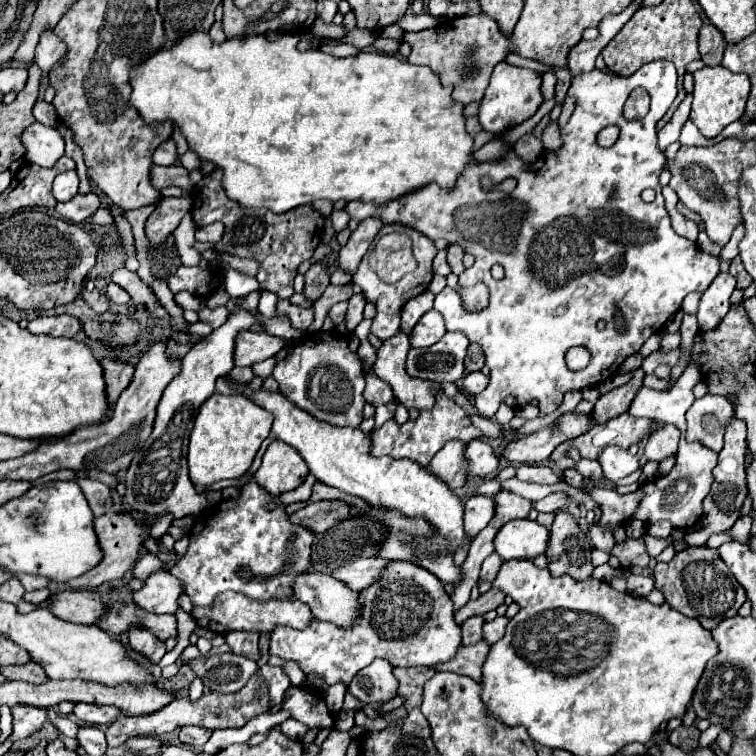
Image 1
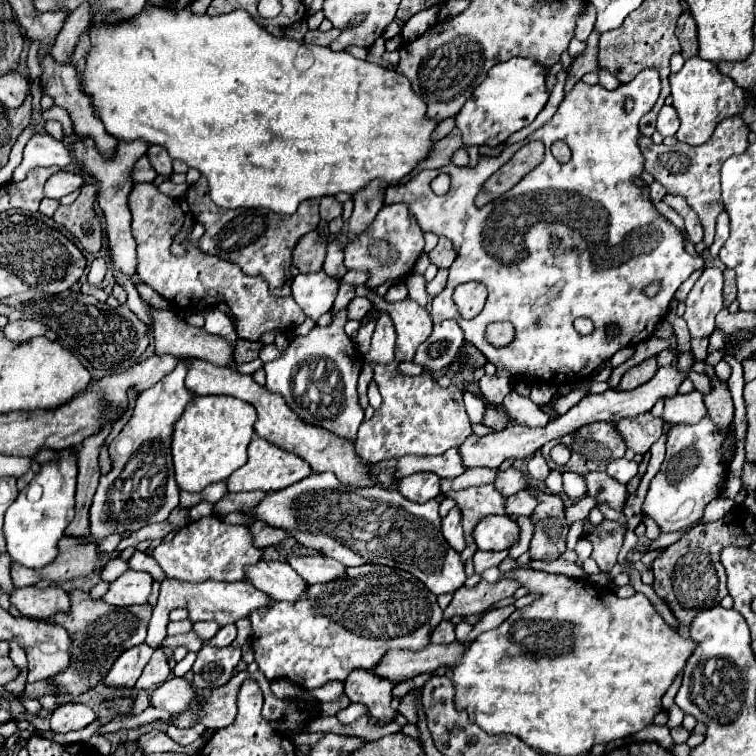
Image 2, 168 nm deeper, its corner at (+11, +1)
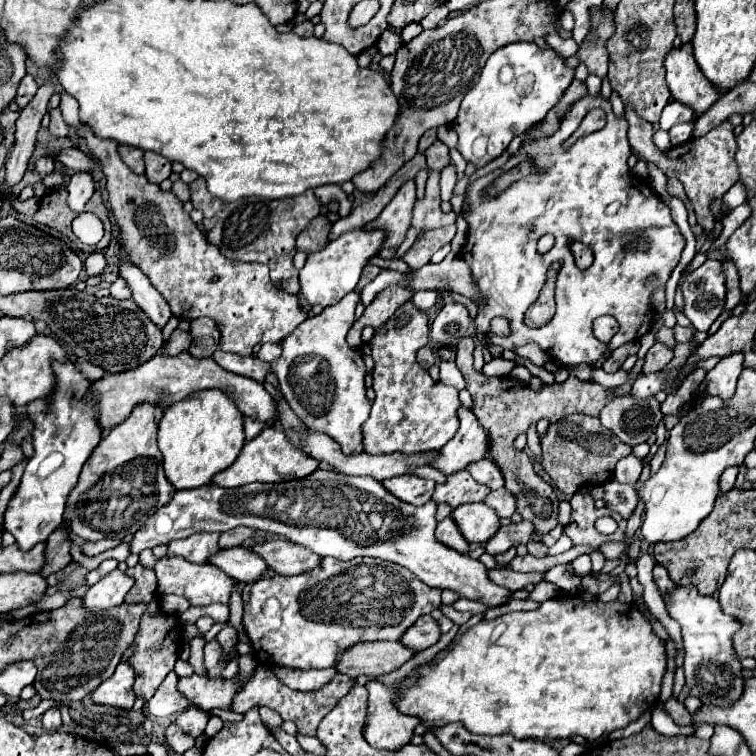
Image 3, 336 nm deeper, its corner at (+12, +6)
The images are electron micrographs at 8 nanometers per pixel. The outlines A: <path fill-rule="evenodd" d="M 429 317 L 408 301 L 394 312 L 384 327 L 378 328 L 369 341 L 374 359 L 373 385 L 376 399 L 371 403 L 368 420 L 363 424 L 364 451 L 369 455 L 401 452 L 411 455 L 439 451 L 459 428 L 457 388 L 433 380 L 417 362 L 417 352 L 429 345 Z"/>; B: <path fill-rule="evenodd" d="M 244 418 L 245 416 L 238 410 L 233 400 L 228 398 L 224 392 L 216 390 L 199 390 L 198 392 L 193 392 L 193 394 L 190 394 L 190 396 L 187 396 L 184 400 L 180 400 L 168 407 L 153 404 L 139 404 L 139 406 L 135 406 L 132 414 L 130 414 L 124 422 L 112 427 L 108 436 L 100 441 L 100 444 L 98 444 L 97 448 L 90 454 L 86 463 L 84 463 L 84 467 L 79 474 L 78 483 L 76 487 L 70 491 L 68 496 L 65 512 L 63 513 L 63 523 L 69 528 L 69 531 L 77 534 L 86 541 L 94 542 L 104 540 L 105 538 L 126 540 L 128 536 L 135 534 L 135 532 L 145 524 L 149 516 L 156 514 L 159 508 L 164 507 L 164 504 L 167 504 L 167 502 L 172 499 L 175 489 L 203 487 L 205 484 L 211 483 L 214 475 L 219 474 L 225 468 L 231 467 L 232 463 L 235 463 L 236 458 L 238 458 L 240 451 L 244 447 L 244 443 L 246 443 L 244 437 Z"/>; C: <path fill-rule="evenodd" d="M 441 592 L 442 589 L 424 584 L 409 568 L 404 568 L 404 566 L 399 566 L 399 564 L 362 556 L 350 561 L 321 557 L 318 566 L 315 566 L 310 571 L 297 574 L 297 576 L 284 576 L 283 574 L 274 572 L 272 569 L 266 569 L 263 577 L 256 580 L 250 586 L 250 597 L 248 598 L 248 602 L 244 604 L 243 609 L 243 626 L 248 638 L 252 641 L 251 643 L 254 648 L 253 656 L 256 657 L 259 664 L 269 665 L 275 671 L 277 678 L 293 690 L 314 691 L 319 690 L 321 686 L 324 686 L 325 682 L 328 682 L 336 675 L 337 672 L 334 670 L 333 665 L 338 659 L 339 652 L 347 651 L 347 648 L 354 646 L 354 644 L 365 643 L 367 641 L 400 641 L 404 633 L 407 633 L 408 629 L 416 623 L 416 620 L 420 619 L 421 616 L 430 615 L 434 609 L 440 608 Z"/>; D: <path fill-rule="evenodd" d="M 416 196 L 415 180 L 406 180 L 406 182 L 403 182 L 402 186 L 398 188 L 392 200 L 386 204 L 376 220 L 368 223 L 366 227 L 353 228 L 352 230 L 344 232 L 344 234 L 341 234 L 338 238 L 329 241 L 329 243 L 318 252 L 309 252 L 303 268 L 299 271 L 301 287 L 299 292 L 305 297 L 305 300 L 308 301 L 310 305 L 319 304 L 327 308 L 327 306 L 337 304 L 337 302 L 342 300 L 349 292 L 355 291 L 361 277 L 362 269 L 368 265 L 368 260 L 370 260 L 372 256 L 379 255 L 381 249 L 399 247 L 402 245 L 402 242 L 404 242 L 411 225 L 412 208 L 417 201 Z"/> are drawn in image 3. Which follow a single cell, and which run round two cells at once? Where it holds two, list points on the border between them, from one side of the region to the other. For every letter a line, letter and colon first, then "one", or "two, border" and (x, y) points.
A: one
B: two, border (165, 407), (157, 422), (156, 445), (161, 456), (165, 478), (174, 489)
C: two, border (332, 667), (310, 668), (306, 670), (287, 666), (274, 666), (272, 668)
D: two, border (364, 227), (382, 228), (386, 232), (386, 237), (382, 244), (383, 248)

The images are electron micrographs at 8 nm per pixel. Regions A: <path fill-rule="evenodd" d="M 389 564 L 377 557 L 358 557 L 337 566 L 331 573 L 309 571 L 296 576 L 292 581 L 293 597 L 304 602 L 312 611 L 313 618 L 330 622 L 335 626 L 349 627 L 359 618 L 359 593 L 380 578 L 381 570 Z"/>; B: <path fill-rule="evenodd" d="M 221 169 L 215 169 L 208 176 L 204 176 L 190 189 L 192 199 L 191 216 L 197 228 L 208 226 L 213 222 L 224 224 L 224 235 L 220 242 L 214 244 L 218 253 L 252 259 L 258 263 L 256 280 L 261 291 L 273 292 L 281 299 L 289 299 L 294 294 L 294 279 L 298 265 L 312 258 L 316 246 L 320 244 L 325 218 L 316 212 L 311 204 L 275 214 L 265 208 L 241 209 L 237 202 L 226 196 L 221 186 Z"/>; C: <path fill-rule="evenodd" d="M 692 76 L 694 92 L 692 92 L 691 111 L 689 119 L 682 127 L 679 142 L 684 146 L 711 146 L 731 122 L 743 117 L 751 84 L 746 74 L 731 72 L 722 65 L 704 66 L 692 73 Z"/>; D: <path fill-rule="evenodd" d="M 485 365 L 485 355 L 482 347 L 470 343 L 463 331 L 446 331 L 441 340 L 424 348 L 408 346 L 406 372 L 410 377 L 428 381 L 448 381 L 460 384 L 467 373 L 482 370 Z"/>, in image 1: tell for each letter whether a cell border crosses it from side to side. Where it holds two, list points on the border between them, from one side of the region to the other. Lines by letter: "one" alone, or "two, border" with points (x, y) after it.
A: two, border (330, 574), (349, 589), (358, 593)
B: one
C: two, border (689, 118), (703, 135), (715, 140)
D: two, border (470, 343), (466, 348), (463, 359), (463, 368), (466, 373)

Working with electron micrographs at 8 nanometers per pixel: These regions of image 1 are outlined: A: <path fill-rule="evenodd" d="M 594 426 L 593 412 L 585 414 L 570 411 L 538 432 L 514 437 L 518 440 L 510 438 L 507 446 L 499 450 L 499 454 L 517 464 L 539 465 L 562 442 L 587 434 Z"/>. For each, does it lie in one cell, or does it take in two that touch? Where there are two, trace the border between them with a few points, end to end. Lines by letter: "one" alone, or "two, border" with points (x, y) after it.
A: one

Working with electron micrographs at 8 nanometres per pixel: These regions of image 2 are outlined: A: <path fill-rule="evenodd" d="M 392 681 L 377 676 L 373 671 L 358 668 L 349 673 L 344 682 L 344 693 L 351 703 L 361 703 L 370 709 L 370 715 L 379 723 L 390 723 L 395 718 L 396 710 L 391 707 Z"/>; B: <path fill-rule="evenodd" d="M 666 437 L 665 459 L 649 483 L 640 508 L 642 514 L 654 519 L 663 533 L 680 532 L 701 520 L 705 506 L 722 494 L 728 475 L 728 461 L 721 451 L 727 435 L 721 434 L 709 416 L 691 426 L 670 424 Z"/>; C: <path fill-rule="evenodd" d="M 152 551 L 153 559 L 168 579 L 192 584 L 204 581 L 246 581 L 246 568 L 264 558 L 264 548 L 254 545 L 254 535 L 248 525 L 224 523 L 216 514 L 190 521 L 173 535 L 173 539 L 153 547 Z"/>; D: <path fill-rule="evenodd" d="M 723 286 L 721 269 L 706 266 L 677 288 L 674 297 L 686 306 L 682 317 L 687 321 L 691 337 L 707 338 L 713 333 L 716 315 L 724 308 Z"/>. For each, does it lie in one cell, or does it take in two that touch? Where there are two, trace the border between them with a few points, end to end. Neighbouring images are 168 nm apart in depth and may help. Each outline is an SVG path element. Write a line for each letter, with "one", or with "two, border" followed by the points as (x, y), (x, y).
A: one
B: one
C: one
D: two, border (702, 270), (687, 293), (684, 302)

